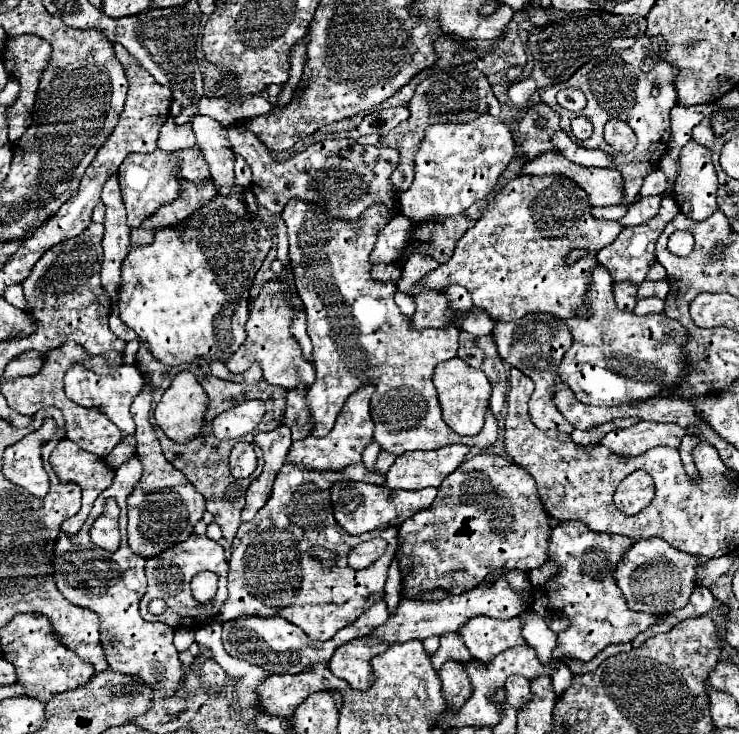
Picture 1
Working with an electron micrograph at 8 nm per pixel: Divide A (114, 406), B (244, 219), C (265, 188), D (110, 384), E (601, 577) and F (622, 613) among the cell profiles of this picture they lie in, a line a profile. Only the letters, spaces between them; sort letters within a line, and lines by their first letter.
A D
B
C
E F

